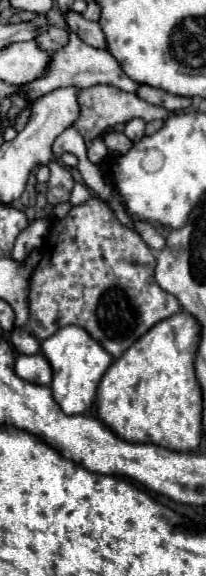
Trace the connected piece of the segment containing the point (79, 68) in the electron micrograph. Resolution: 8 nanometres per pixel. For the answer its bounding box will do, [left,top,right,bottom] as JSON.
[18,33,138,101]

